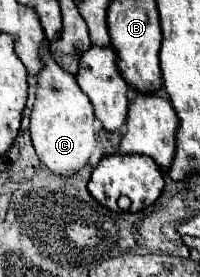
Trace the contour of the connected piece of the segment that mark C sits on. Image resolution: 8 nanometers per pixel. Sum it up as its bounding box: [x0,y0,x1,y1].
[31,39,95,175]

